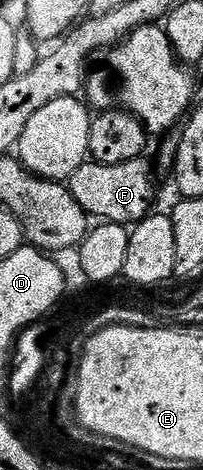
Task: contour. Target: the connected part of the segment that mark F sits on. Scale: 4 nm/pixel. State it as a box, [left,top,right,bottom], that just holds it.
[68,158,154,225]

